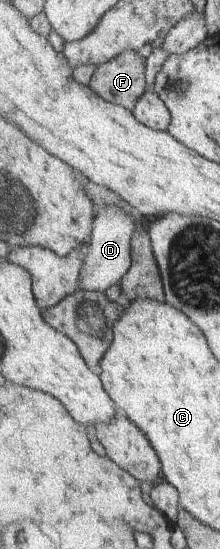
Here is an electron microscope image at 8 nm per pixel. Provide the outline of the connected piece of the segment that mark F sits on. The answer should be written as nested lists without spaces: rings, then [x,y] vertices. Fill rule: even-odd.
[[[126,50],[97,66],[90,86],[104,99],[133,111],[147,90],[147,59],[138,50]]]

